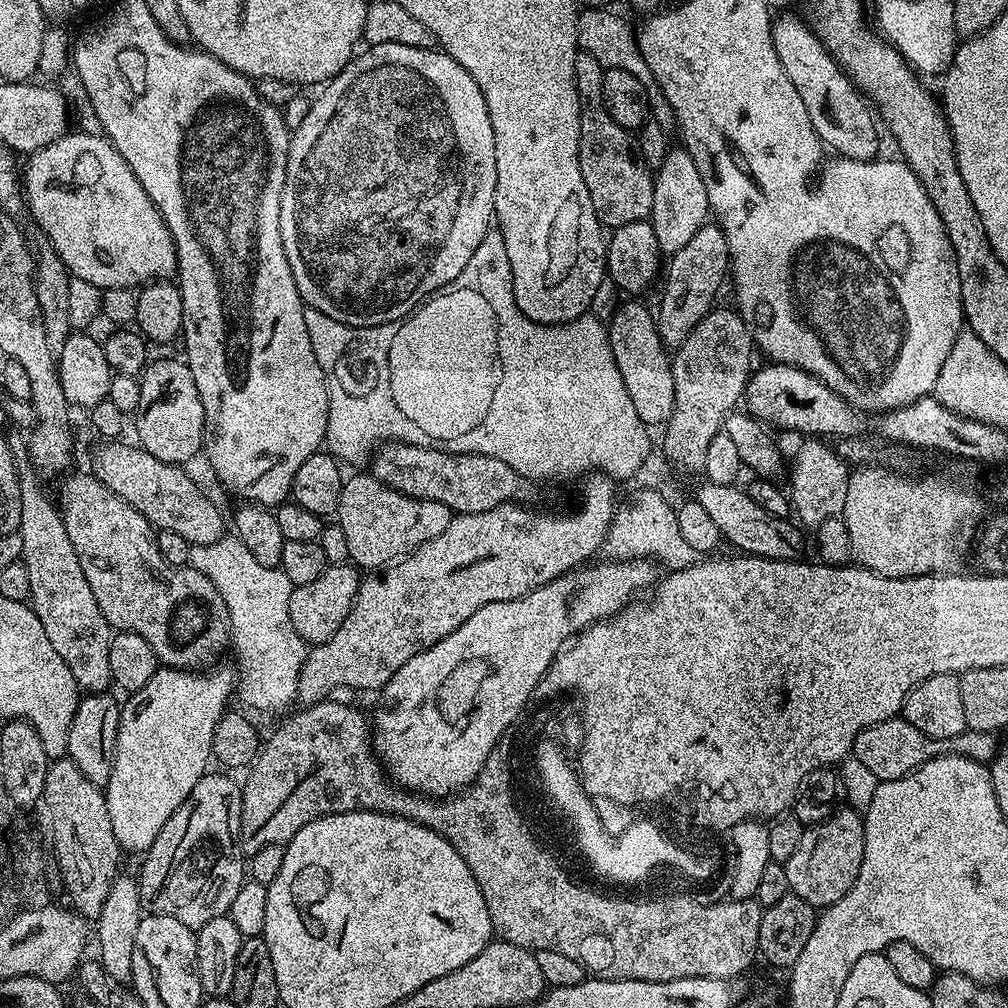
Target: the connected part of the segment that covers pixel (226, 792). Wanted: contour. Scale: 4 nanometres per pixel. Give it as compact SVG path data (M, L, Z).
M223 771L206 774L190 790L190 794L174 810L174 814L162 826L158 838L143 853L144 865L140 868L138 883L140 899L147 911L153 916L169 916L178 918L187 928L198 930L210 918L226 916L230 910L230 902L238 895L238 890L246 881L246 854L240 848L240 815L242 814L242 788L235 784Z

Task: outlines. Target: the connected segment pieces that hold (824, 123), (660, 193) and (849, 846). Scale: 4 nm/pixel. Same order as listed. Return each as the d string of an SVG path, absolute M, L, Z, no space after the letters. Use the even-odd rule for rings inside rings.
M780 15L773 19L774 54L778 54L778 62L782 62L786 78L794 82L794 90L798 90L798 98L802 98L802 106L806 106L810 122L814 122L820 143L825 149L832 151L833 148L837 157L846 160L877 159L881 155L881 129L869 101L828 52L826 45L816 37L811 27L801 20L796 16Z
M680 146L669 149L662 166L656 170L654 182L654 206L650 223L661 253L671 256L686 246L707 221L710 214L709 198L702 176L698 173L698 166L690 158L690 154Z
M841 807L821 824L805 827L798 850L794 850L793 856L784 864L789 893L802 898L814 909L829 908L856 885L863 853L864 817L855 808Z

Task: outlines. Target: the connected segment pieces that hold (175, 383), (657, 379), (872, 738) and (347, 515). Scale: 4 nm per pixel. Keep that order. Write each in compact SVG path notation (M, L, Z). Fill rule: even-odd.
M153 359L139 377L140 397L134 413L134 423L137 426L139 447L144 448L154 458L162 458L167 464L187 465L187 460L192 460L201 455L204 446L204 411L202 398L198 398L198 386L194 386L194 374L190 374L187 363L183 359L156 360Z
M640 302L624 303L612 316L608 318L606 327L610 338L611 350L618 365L622 380L626 383L627 393L630 394L634 410L644 424L654 428L656 424L665 425L674 408L674 380L672 365L666 346L661 342L660 332L656 328L655 315Z
M897 718L878 722L858 733L852 743L851 755L856 756L858 762L864 763L875 774L877 780L897 780L939 756L965 756L979 764L988 764L996 758L996 739L991 732L966 730L949 740L935 740L930 738L930 734L922 734L918 726L910 726L908 720Z
M371 474L352 477L349 475L340 491L338 523L342 534L346 534L346 547L350 549L348 558L353 565L359 566L361 569L368 568L364 570L383 569L407 556L415 548L420 548L426 542L438 538L438 534L442 534L442 530L446 530L446 526L450 526L453 515L453 512L442 502L419 500L413 496L407 496L386 486L377 476Z

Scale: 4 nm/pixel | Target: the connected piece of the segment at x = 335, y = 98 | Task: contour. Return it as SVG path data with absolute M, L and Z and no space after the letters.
M374 45L348 61L348 65L333 80L323 85L320 97L315 97L310 106L310 114L302 126L292 132L290 154L286 164L286 186L282 192L282 244L290 262L298 294L307 307L322 310L343 324L369 328L379 324L389 324L400 320L409 312L420 307L425 300L440 291L470 262L478 242L488 231L494 220L496 207L494 194L498 182L498 166L494 158L494 126L490 126L490 110L486 110L486 98L478 90L478 82L454 62L442 50L435 47L415 48L404 45Z

